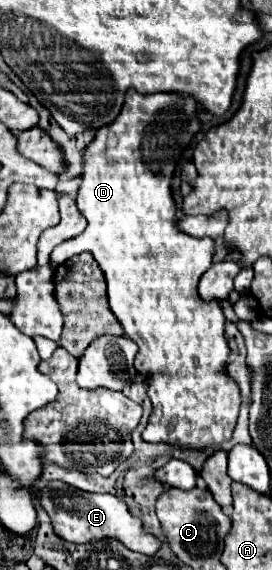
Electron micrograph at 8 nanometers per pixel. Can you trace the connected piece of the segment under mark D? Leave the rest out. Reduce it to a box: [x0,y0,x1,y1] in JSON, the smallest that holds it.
[50,92,240,448]

